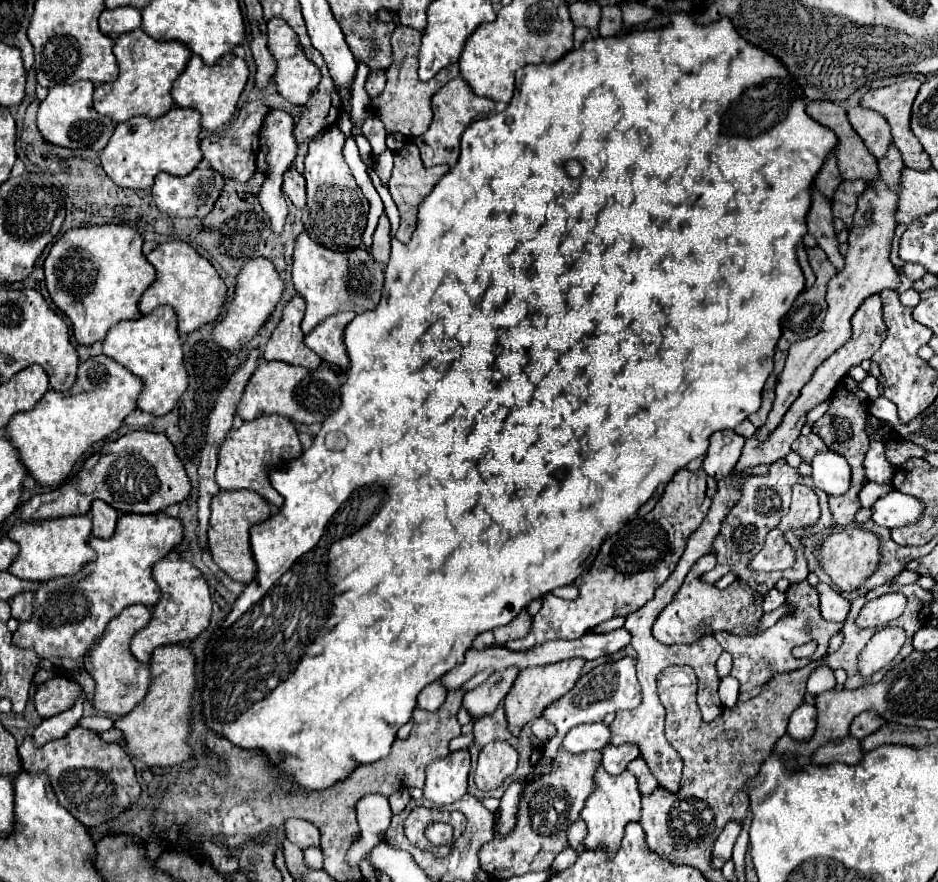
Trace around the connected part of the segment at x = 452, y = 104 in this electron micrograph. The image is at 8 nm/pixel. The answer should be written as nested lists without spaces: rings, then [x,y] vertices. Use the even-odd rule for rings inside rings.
[[[454,78],[450,80],[446,86],[442,86],[434,98],[432,98],[432,110],[434,110],[434,120],[428,128],[426,134],[422,134],[416,142],[422,148],[422,162],[424,166],[434,166],[434,164],[448,164],[454,166],[458,162],[460,156],[460,136],[464,132],[464,128],[480,114],[490,114],[496,110],[496,102],[484,96],[474,94],[474,90],[470,88],[470,84],[464,78]],[[430,150],[432,150],[432,158],[430,158]]]

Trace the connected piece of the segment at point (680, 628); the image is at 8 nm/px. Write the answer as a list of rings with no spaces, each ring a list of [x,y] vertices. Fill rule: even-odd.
[[[714,552],[702,556],[688,572],[684,584],[680,586],[680,590],[674,594],[674,600],[662,610],[662,614],[656,618],[652,634],[656,640],[660,640],[662,644],[692,644],[696,642],[700,636],[696,632],[696,626],[700,622],[704,622],[708,626],[708,634],[720,632],[720,630],[732,630],[734,626],[740,624],[756,624],[758,618],[762,616],[762,596],[758,592],[754,592],[748,584],[736,580],[732,582],[728,588],[720,590],[714,584],[708,584],[702,580],[702,574],[711,571],[717,564]]]

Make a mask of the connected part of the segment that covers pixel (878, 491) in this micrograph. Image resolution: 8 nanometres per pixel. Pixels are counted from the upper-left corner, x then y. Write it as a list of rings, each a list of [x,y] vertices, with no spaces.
[[[868,482],[862,490],[860,490],[860,502],[862,508],[870,508],[878,498],[882,498],[890,488],[888,486],[878,486],[874,482]]]

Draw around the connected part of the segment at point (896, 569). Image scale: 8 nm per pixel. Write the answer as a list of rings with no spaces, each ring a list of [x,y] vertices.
[[[871,519],[866,520],[864,524],[858,525],[854,523],[851,525],[856,527],[864,526],[864,528],[868,528],[868,530],[874,530],[874,532],[880,536],[880,544],[882,544],[884,548],[882,548],[882,566],[872,574],[872,578],[870,578],[862,588],[858,588],[856,592],[838,591],[841,596],[850,602],[860,596],[864,596],[869,590],[880,586],[880,584],[890,584],[902,570],[906,570],[906,564],[912,560],[910,548],[898,546],[898,544],[890,538],[890,530],[888,530],[888,528],[878,526]]]

